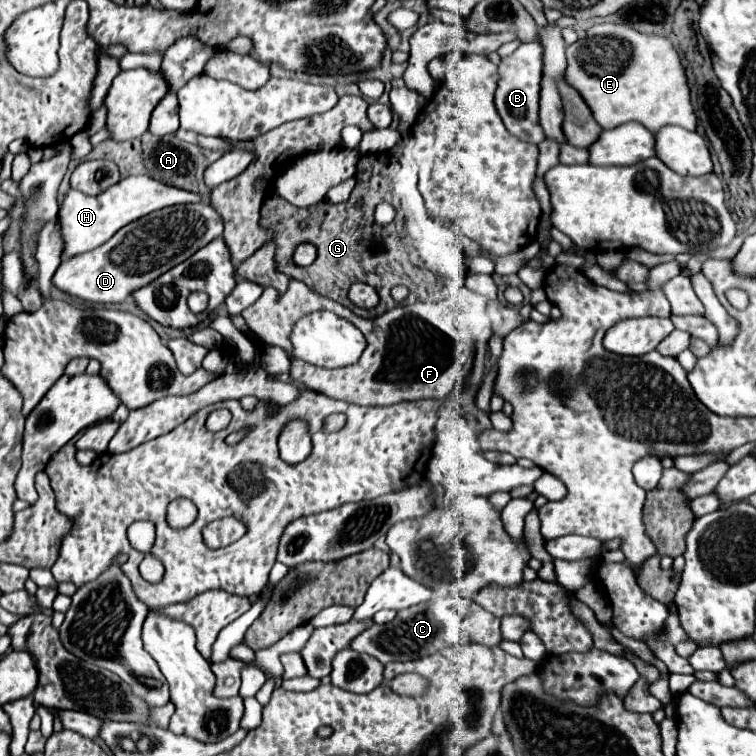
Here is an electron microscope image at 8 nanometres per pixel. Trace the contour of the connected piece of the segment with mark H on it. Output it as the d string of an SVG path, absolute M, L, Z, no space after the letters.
M147 175L125 177L95 197L69 189L57 215L61 225L61 239L63 239L63 259L71 259L75 255L97 249L99 245L109 241L121 227L149 215L151 211L179 203L193 203L193 201L201 201L201 197L193 195L191 191L181 191L177 187L169 187L165 183L153 181Z

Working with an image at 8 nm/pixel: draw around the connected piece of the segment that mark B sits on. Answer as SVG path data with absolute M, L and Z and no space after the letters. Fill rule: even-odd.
M538 41L521 43L517 51L513 51L509 57L503 57L497 73L497 89L495 89L495 107L497 113L507 127L511 135L517 135L523 141L529 143L541 143L545 139L545 133L539 125L539 83L542 79L543 48Z

